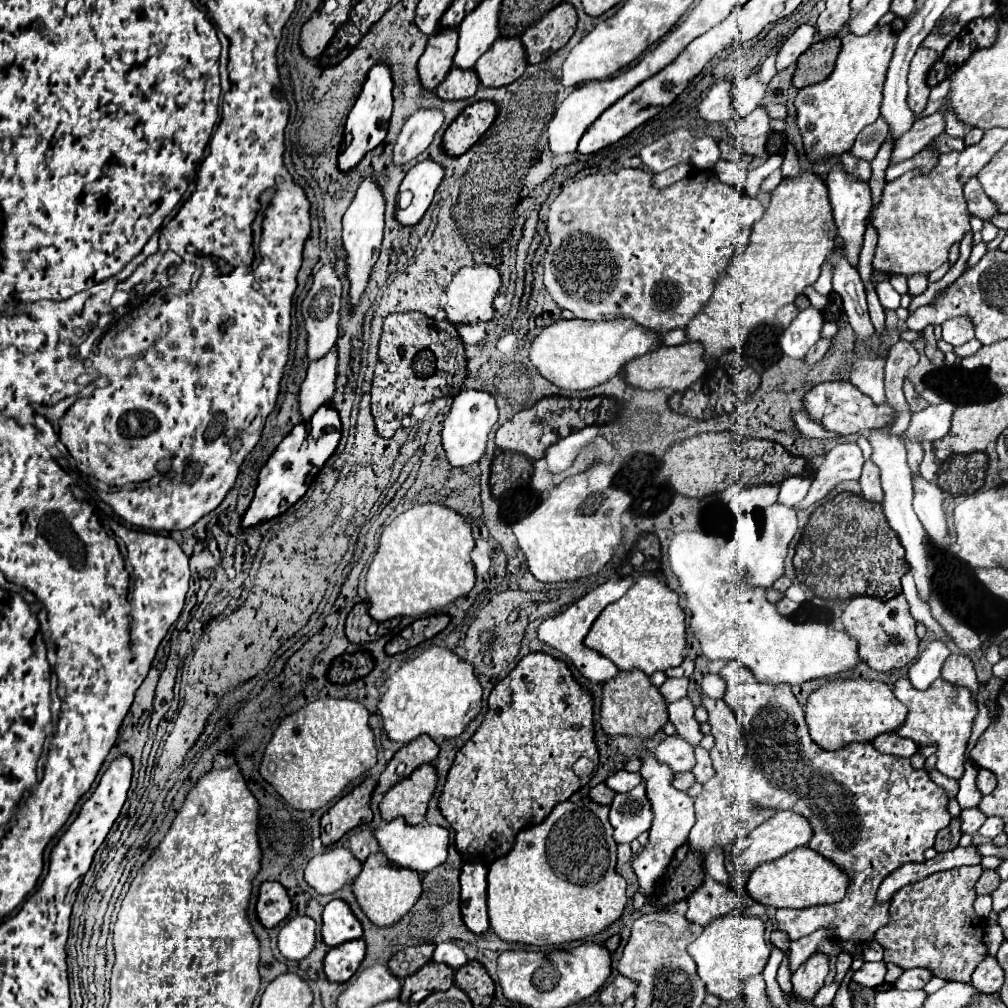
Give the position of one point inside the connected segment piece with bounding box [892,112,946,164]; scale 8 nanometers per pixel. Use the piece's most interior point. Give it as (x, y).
(926, 129)

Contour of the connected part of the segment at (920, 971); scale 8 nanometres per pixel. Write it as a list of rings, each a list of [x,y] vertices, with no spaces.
[[[916,968],[916,970],[904,970],[904,974],[894,982],[898,990],[918,990],[928,984],[932,978],[932,972],[926,968]]]

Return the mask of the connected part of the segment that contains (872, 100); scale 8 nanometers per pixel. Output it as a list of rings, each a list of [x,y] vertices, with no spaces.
[[[890,24],[876,26],[864,36],[848,32],[842,38],[842,50],[838,54],[834,72],[824,82],[806,86],[798,92],[794,100],[798,110],[798,128],[802,132],[804,148],[810,160],[840,156],[842,152],[850,150],[860,130],[880,116],[880,96],[888,64],[894,56],[896,40],[898,34]]]

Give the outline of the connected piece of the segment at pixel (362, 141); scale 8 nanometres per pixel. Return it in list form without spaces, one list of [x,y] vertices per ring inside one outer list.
[[[386,62],[374,64],[372,70],[366,76],[366,82],[360,90],[360,96],[354,104],[354,108],[348,114],[348,122],[346,122],[346,130],[344,130],[344,138],[342,138],[342,148],[340,148],[340,156],[338,156],[338,166],[340,170],[350,170],[354,168],[366,152],[374,150],[386,136],[388,130],[388,122],[392,116],[392,70]]]

